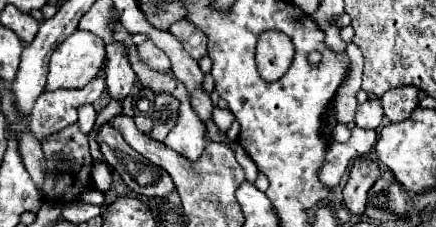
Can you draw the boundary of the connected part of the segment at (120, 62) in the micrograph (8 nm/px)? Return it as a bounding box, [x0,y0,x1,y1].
[105,42,135,102]

